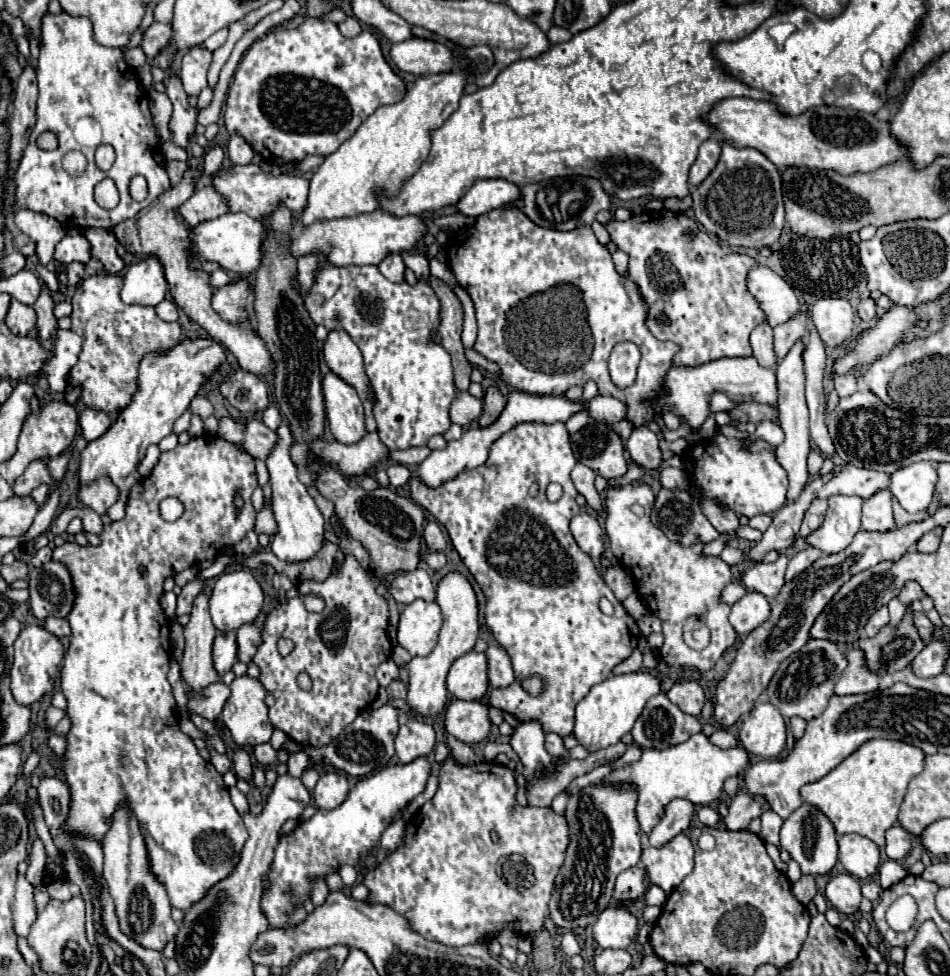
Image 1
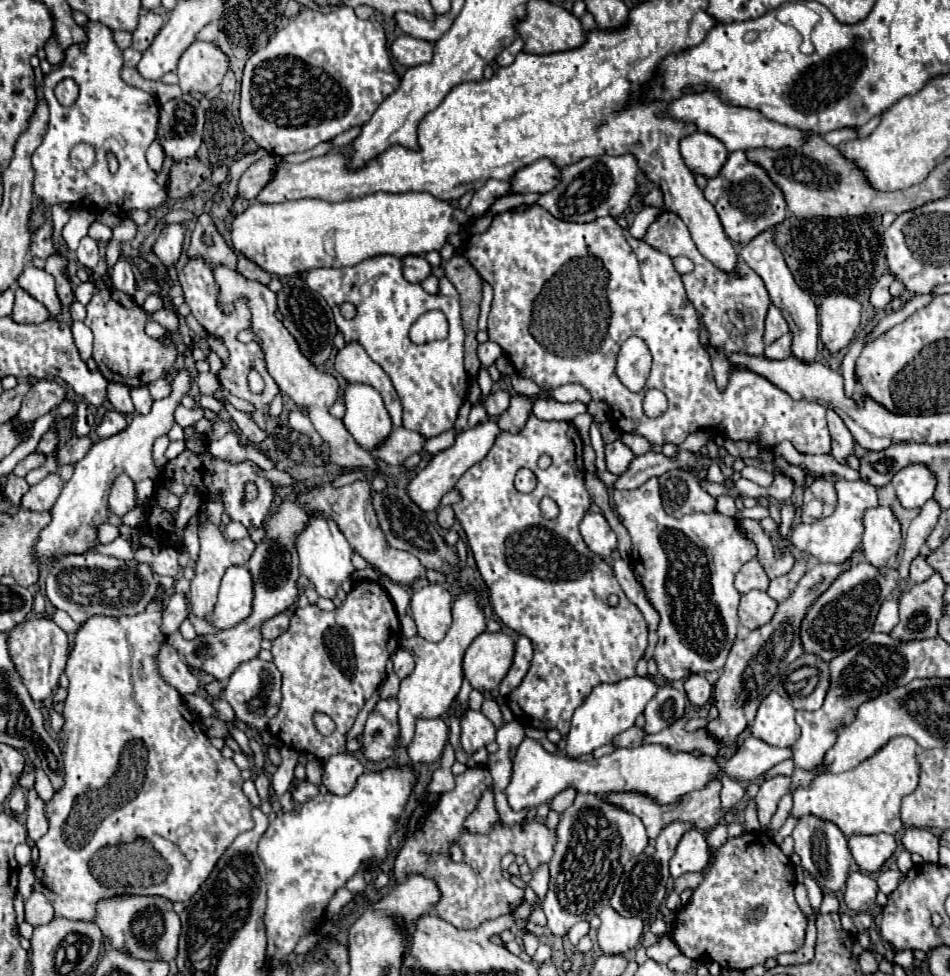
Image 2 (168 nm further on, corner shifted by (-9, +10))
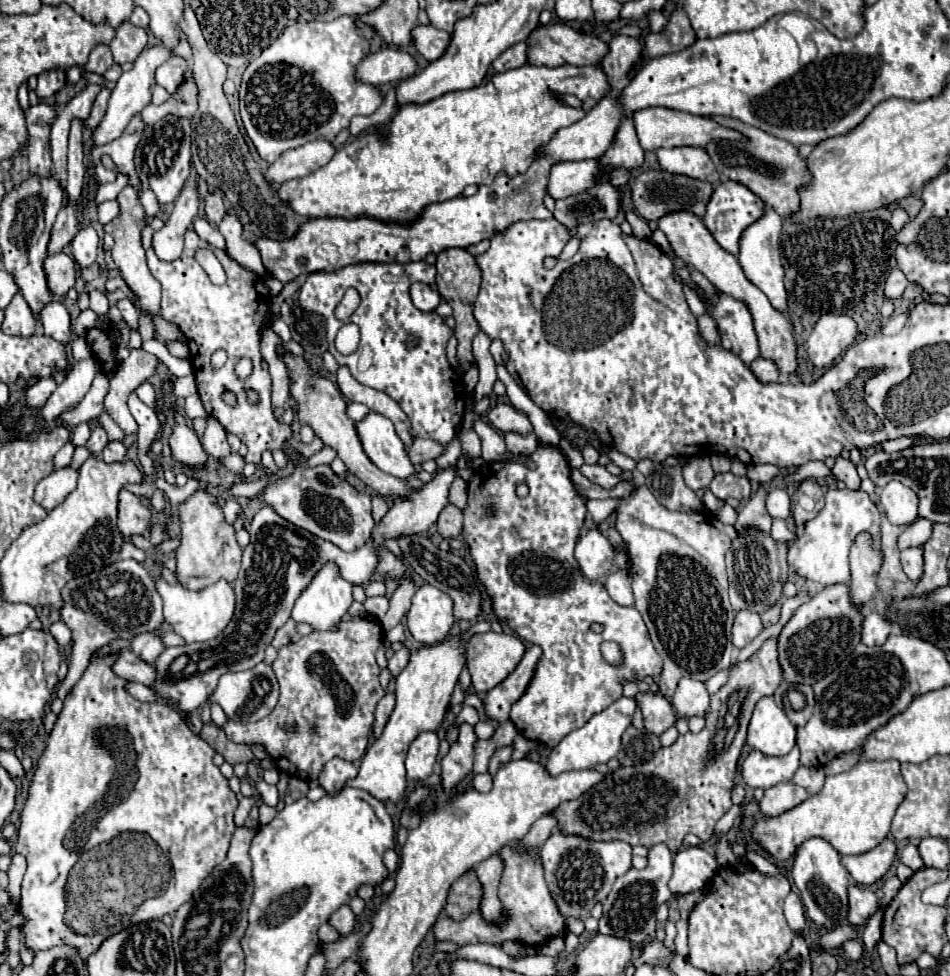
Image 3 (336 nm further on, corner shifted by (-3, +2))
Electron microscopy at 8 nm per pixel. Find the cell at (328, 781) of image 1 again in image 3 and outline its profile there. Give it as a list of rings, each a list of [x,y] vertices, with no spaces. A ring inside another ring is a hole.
[[[331,758],[325,768],[321,770],[321,776],[319,776],[319,784],[327,790],[327,792],[339,792],[343,788],[343,784],[351,778],[357,776],[357,768],[343,760],[343,758]]]

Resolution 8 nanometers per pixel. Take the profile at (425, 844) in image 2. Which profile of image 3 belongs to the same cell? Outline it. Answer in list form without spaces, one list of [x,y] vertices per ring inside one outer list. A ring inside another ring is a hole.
[[[467,872],[451,886],[445,914],[455,920],[463,920],[475,908],[479,908],[479,900],[481,900],[481,884],[473,872]]]

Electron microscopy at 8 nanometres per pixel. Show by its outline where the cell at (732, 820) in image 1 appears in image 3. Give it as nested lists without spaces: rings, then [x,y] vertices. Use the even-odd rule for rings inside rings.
[[[781,782],[765,790],[765,796],[761,800],[761,812],[765,816],[779,816],[795,806],[799,806],[803,800],[807,800],[807,790],[793,784],[793,782]]]

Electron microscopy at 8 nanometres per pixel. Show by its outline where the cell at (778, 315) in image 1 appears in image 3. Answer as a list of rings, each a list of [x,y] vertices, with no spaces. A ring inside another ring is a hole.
[[[765,206],[763,216],[759,220],[755,220],[755,224],[749,224],[743,230],[737,260],[739,260],[745,276],[749,278],[749,282],[753,282],[757,288],[761,288],[765,292],[765,296],[769,298],[769,302],[777,310],[787,312],[787,294],[785,294],[785,286],[783,286],[785,272],[783,272],[783,266],[781,266],[781,254],[779,254],[781,224],[783,224],[783,218],[771,206]]]

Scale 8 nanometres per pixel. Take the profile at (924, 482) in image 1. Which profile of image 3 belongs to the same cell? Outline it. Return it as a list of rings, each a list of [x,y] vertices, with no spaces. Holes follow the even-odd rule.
[[[889,482],[881,488],[881,504],[891,524],[895,526],[909,526],[917,520],[917,496],[911,488],[899,482]]]

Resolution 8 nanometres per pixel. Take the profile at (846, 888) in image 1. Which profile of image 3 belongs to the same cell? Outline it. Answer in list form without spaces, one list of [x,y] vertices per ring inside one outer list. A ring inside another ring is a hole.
[[[849,886],[849,922],[853,926],[867,926],[869,918],[879,910],[875,892],[863,886]]]

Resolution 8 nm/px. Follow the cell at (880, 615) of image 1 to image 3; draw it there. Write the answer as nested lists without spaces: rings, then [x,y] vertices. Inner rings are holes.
[[[867,612],[861,624],[861,642],[867,646],[885,644],[891,634],[891,624],[879,612]]]

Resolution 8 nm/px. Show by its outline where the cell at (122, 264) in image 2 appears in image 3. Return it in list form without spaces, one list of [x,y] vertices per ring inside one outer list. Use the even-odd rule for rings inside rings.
[[[125,298],[125,300],[119,300],[119,302],[117,302],[117,308],[121,310],[121,316],[123,316],[123,320],[127,322],[127,326],[129,326],[131,330],[137,330],[137,328],[139,328],[139,310],[135,308],[135,304]]]

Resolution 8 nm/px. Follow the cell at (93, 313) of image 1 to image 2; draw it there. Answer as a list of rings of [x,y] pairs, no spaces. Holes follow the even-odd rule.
[[[99,276],[93,282],[97,284],[97,292],[87,304],[85,324],[93,330],[95,336],[93,360],[97,362],[97,368],[105,376],[105,380],[133,388],[133,386],[149,386],[153,380],[167,378],[177,358],[177,346],[173,342],[173,334],[179,330],[179,314],[173,308],[161,308],[149,314],[145,308],[137,306],[133,296],[117,290],[113,286],[113,280],[107,276]],[[147,322],[161,324],[167,330],[165,338],[169,342],[147,336],[143,330]]]

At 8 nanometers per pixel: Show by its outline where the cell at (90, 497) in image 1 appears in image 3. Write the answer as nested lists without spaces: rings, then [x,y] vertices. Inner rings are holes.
[[[121,490],[119,494],[119,530],[123,536],[149,536],[149,524],[151,524],[151,510],[145,506],[139,496]]]

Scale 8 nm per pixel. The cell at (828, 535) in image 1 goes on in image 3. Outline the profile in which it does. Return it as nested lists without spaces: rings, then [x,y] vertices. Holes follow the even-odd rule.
[[[833,488],[825,494],[823,510],[809,522],[805,522],[803,534],[789,548],[789,566],[811,582],[823,586],[849,582],[849,548],[859,532],[867,532],[873,540],[879,538],[879,510],[863,490],[839,490]]]

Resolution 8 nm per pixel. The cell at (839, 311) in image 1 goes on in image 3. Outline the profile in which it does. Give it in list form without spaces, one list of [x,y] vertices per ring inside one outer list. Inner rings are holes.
[[[823,314],[807,338],[807,356],[815,368],[829,368],[857,336],[857,324],[845,314]]]

